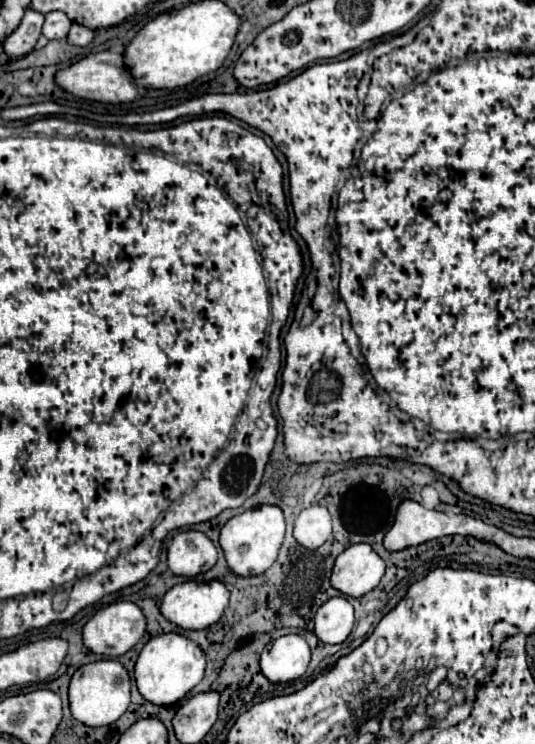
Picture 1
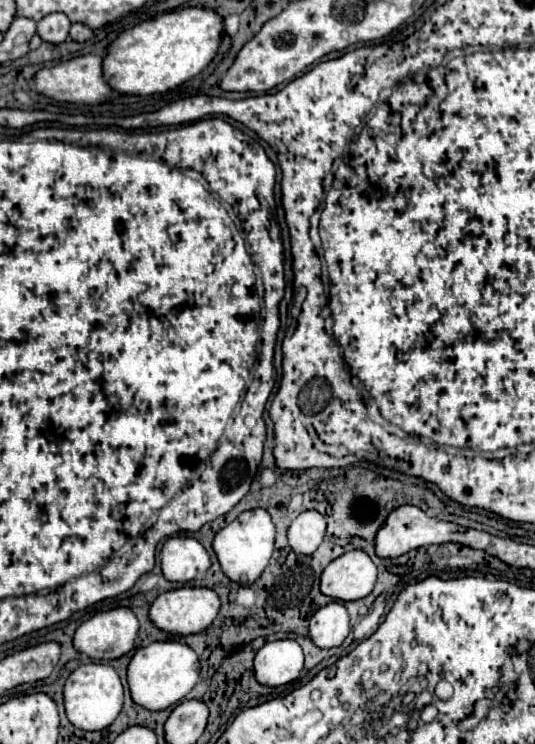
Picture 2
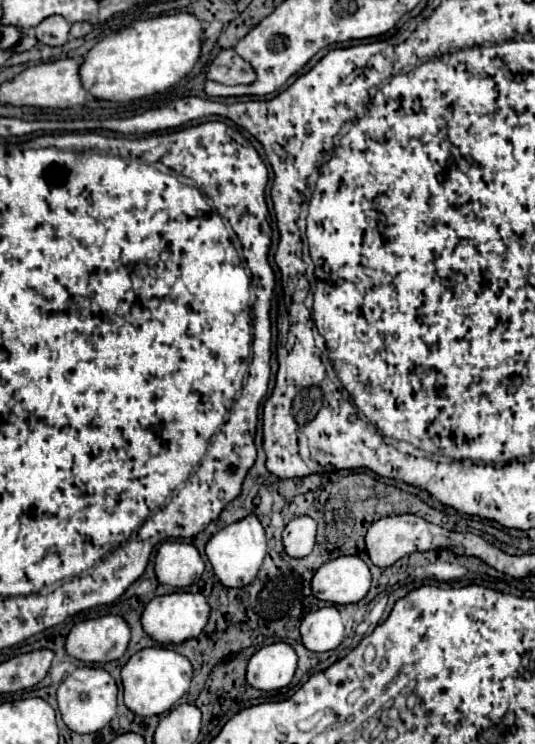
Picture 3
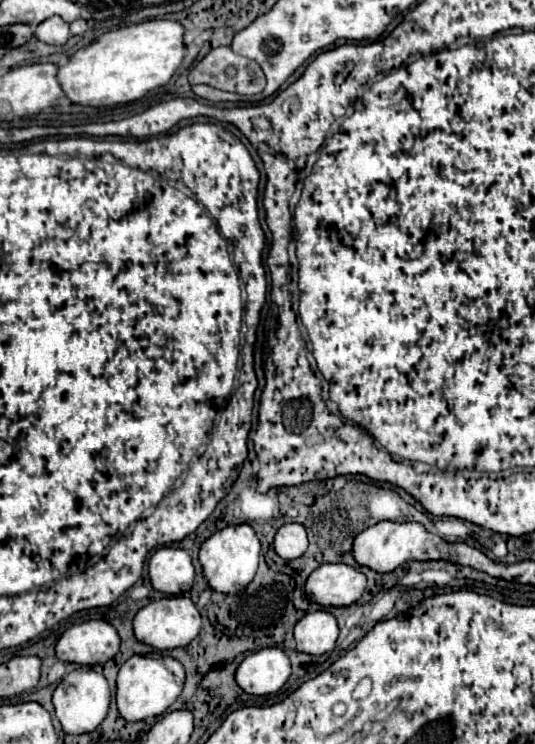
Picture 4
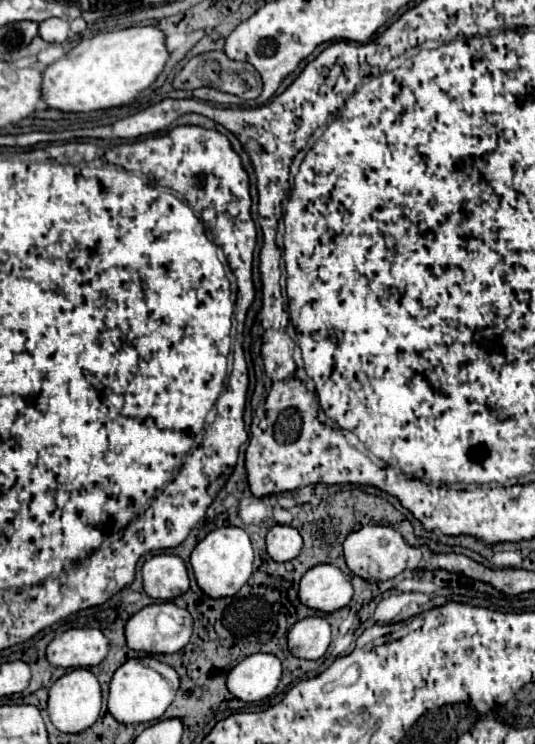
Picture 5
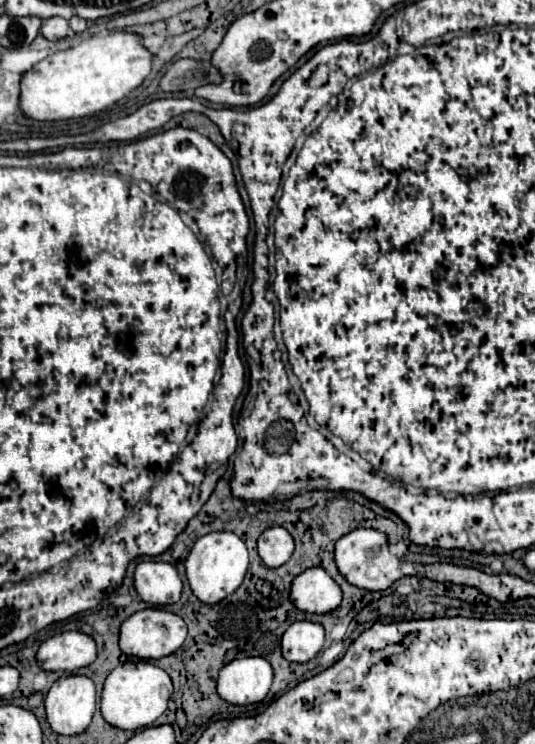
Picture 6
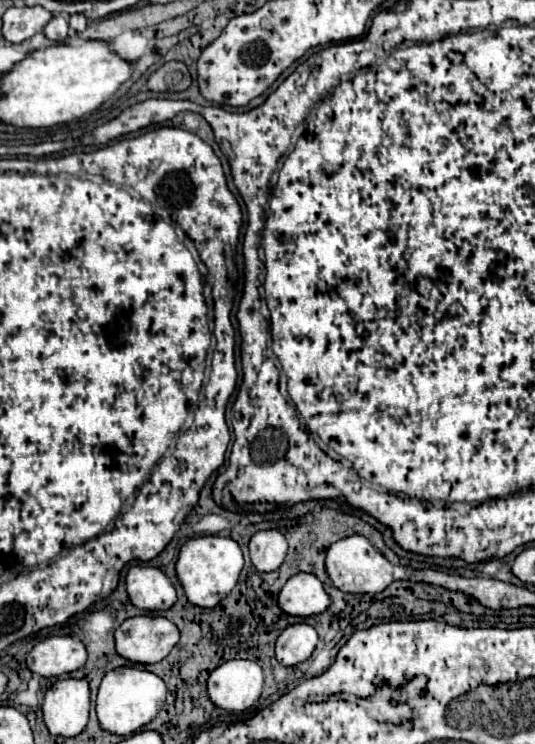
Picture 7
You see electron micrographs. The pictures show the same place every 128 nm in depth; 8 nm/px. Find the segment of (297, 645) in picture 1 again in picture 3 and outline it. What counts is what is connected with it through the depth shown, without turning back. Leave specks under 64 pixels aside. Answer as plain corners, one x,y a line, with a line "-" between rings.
286,642
260,648
248,662
248,684
258,690
278,690
292,682
298,656

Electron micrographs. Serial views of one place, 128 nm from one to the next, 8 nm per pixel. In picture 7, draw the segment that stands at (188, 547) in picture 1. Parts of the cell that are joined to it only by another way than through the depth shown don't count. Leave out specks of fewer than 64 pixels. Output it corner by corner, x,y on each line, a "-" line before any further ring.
132,566
126,576
130,602
140,610
168,610
176,604
176,590
170,578
152,566

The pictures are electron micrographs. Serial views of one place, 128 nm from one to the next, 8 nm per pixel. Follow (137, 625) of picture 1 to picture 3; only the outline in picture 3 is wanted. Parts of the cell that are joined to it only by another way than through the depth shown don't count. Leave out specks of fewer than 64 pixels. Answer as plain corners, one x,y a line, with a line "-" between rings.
102,616
78,622
68,638
66,652
84,662
118,660
130,642
130,626
122,616

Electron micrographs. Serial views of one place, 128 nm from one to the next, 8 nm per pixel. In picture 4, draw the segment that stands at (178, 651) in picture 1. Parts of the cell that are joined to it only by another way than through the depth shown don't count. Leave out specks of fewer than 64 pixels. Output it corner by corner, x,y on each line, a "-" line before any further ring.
132,656
128,658
118,672
116,680
116,704
120,710
120,716
124,720
136,722
136,720
146,720
164,714
170,704
180,696
184,688
184,666
174,660
174,658
164,658
164,656

